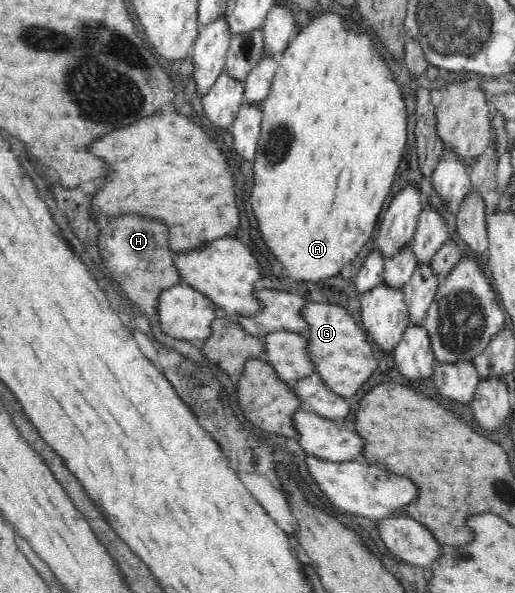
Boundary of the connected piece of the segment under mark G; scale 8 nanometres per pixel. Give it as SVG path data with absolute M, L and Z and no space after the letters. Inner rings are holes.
M308 301L298 309L298 316L306 324L306 329L299 335L303 337L303 351L306 352L306 360L310 360L310 367L314 368L314 375L318 375L318 380L322 380L322 384L330 388L330 392L338 394L341 398L354 397L378 367L374 347L370 344L366 332L358 327L358 323L346 308L334 303Z

